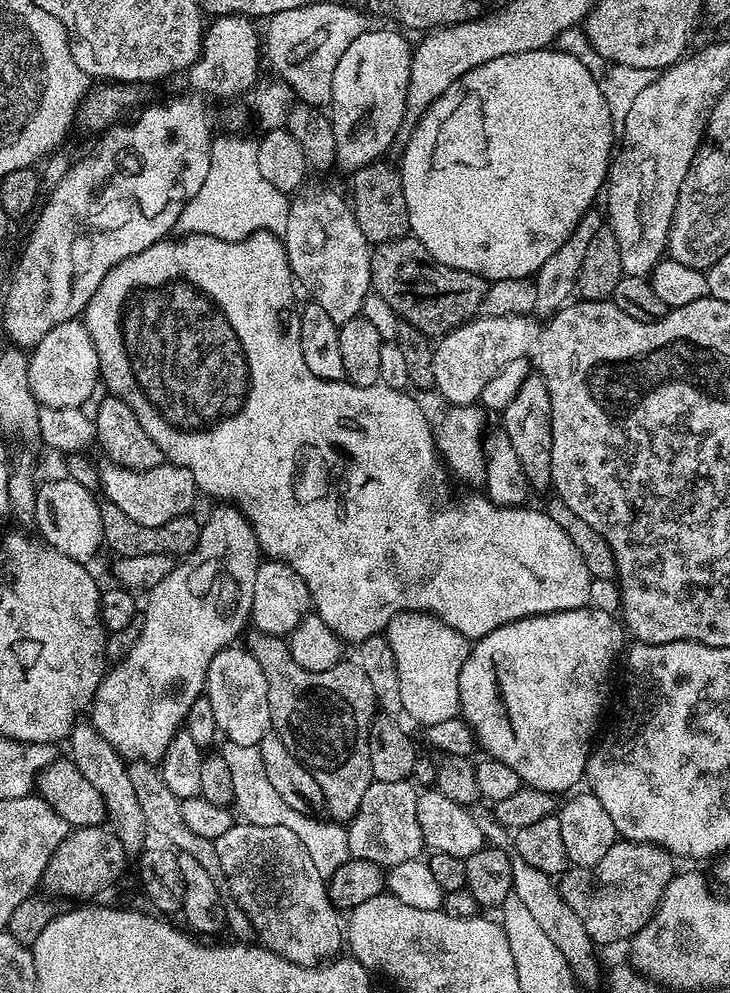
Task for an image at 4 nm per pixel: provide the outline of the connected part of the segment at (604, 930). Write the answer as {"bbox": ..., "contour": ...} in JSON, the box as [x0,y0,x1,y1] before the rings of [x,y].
{"bbox":[558,838,677,945],"contour":[[[620,838],[594,866],[569,867],[559,877],[558,887],[566,906],[570,906],[582,926],[586,926],[586,934],[590,934],[593,945],[616,944],[619,940],[628,942],[656,913],[666,886],[677,875],[675,863],[672,853],[657,844]]]}

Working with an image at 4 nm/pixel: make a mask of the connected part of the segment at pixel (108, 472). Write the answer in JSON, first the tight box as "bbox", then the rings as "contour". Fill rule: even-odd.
{"bbox":[99,462,198,526],"contour":[[[167,462],[148,470],[135,472],[123,468],[120,464],[105,463],[99,469],[100,485],[103,499],[109,504],[116,504],[134,522],[142,522],[142,526],[162,526],[162,522],[170,522],[170,518],[187,516],[198,493],[194,474],[188,468],[179,468],[177,464]]]}

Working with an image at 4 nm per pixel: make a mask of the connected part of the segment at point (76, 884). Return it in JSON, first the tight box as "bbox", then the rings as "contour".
{"bbox":[42,827,130,902],"contour":[[[111,827],[72,828],[68,836],[54,850],[50,862],[44,871],[42,888],[53,897],[69,896],[72,902],[88,902],[91,896],[107,890],[124,876],[128,868],[130,854],[122,846],[122,842],[112,833]]]}

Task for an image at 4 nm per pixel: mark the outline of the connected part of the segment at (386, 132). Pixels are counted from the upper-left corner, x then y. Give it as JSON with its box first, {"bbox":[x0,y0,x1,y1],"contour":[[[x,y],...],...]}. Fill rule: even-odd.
{"bbox":[330,28,413,170],"contour":[[[388,28],[366,30],[346,46],[346,54],[338,58],[338,66],[334,66],[332,79],[332,102],[330,119],[334,126],[334,146],[339,167],[355,170],[367,164],[377,163],[380,156],[396,140],[396,135],[404,128],[404,111],[406,110],[406,94],[410,86],[410,66],[412,65],[413,45],[403,31],[391,32]]]}

